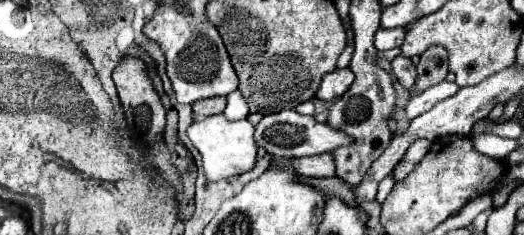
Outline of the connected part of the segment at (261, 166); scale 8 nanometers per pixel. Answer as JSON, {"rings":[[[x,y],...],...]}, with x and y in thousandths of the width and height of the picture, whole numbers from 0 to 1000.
{"rings":[[[510,651],[502,672],[490,685],[487,711],[479,728],[462,740],[456,753],[458,774],[464,787],[469,787],[473,774],[498,749],[515,706],[515,689],[519,689],[519,681],[521,664]]]}

